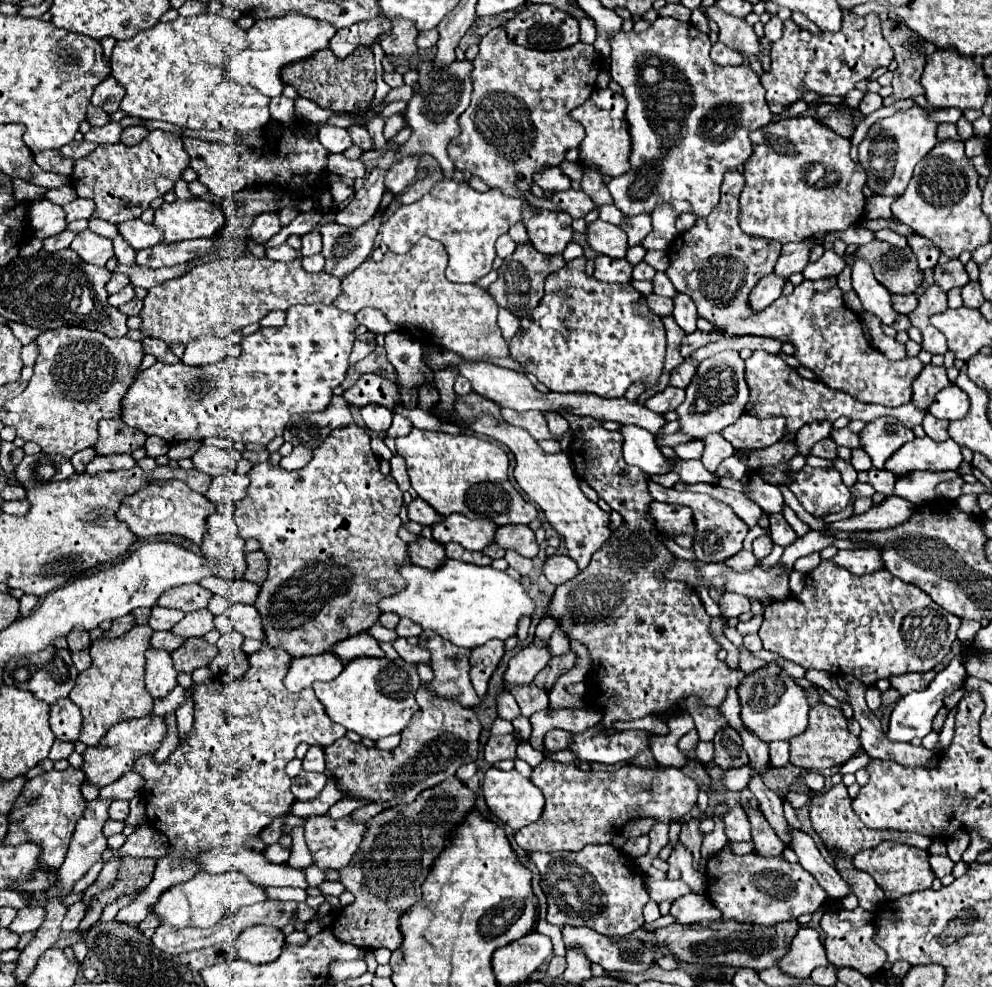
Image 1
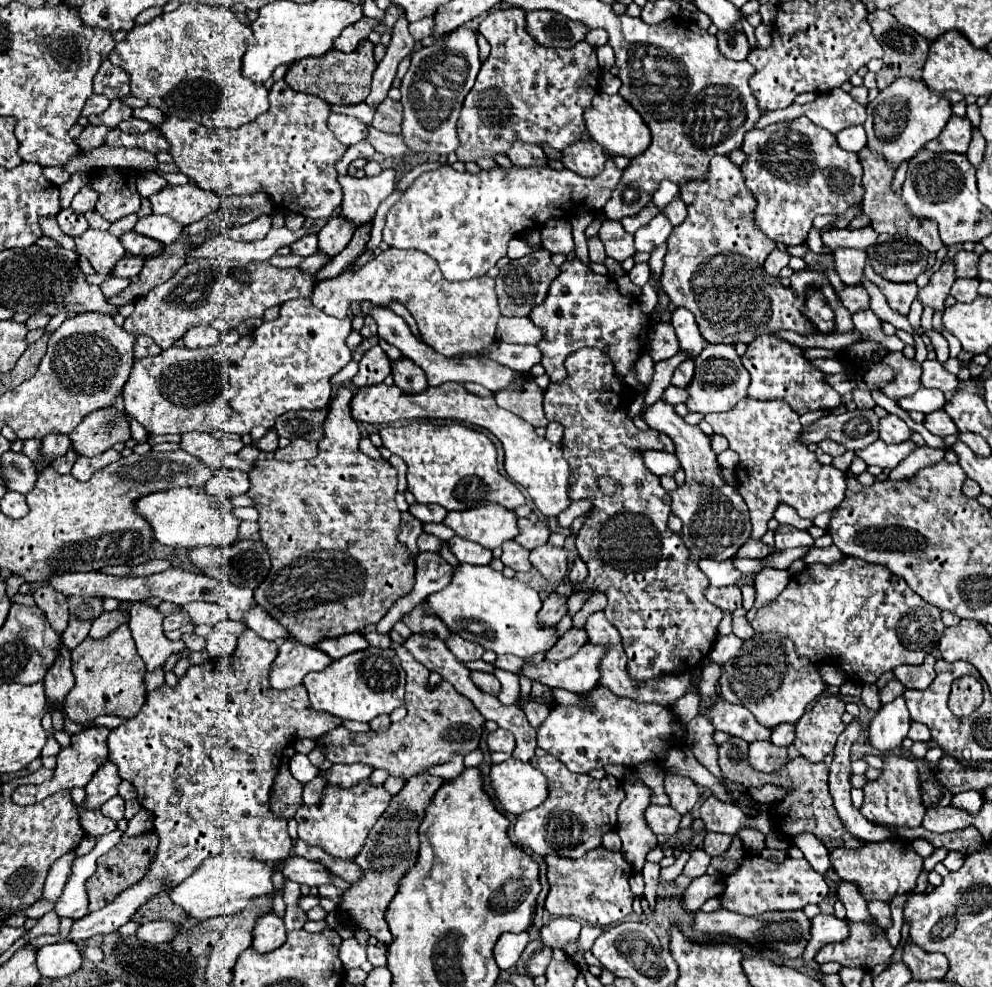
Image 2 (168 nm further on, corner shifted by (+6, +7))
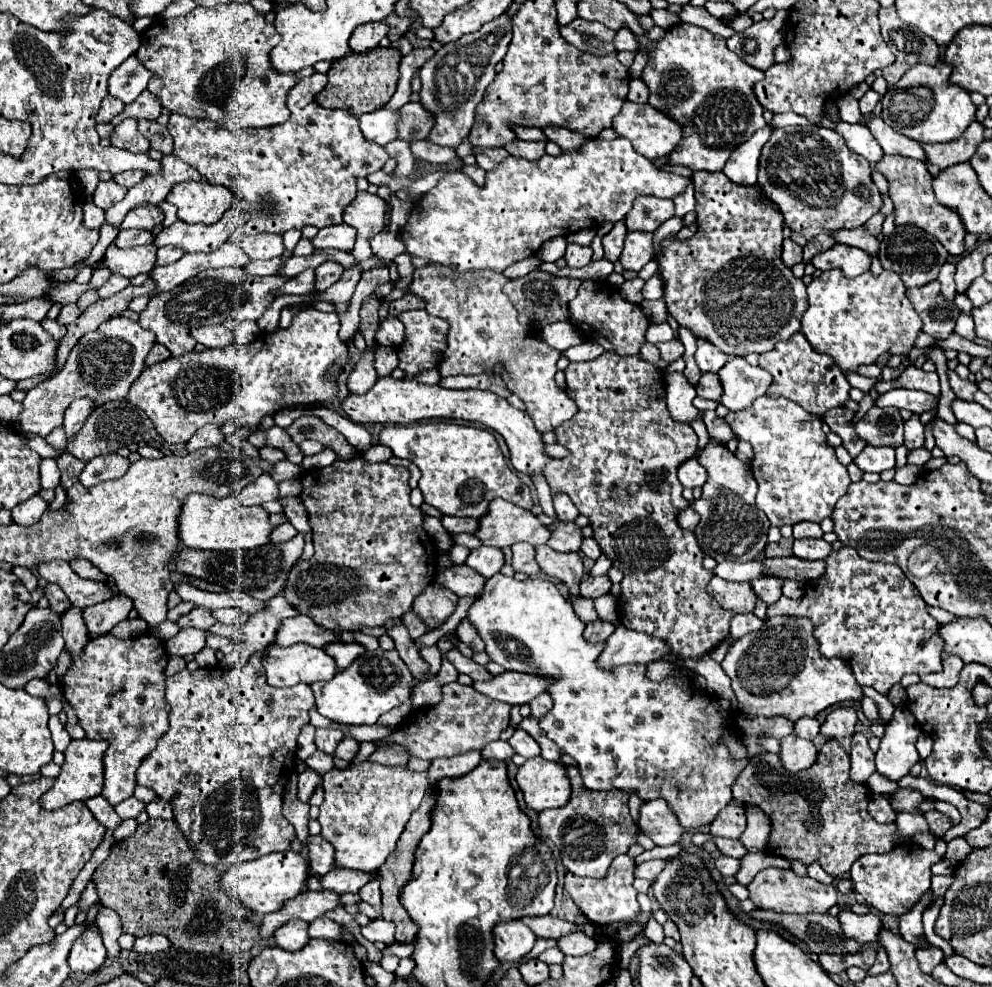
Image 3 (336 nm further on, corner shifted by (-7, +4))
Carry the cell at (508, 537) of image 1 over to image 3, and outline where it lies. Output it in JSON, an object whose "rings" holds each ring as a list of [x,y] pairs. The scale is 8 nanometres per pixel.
{"rings":[[[556,522],[550,526],[552,536],[548,540],[548,546],[558,552],[578,552],[584,540],[582,528],[578,528],[574,522]]]}

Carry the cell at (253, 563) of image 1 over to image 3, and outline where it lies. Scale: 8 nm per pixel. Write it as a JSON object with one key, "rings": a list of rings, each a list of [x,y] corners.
{"rings":[[[298,532],[292,540],[288,540],[284,544],[270,542],[266,546],[260,546],[254,550],[238,550],[232,554],[182,548],[178,552],[174,566],[176,566],[176,572],[180,572],[180,574],[194,576],[194,578],[200,578],[200,580],[206,580],[212,584],[220,584],[226,590],[240,590],[240,592],[246,592],[258,600],[270,600],[282,592],[288,572],[294,566],[294,562],[300,558],[304,544],[306,544],[304,534]]]}

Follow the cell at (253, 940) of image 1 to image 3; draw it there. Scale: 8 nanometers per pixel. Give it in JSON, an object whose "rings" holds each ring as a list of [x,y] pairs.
{"rings":[[[288,920],[286,924],[282,924],[276,932],[274,932],[276,944],[284,950],[300,950],[308,944],[310,936],[308,936],[308,922],[304,920]]]}

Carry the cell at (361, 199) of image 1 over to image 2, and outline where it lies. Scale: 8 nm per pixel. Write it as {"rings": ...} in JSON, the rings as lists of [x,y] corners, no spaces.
{"rings":[[[335,215],[335,217],[327,219],[327,223],[323,225],[323,229],[317,235],[319,249],[323,253],[329,253],[329,257],[335,257],[351,241],[353,231],[355,231],[355,223],[343,215]]]}

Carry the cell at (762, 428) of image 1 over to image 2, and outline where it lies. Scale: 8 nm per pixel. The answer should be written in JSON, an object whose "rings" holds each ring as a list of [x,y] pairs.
{"rings":[[[743,399],[727,413],[713,413],[705,417],[715,433],[727,437],[729,447],[739,453],[739,465],[735,469],[739,495],[751,511],[751,539],[761,541],[767,533],[767,521],[773,517],[775,507],[783,501],[797,509],[799,517],[815,519],[823,511],[839,507],[845,499],[845,473],[833,465],[821,465],[815,453],[807,451],[797,441],[801,429],[799,415],[783,401],[757,401]]]}

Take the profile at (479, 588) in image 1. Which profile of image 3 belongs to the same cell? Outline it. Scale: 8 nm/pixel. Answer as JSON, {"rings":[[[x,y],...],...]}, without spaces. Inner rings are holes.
{"rings":[[[498,572],[486,580],[484,596],[470,606],[468,618],[486,642],[486,654],[492,662],[506,670],[552,680],[546,692],[552,696],[554,706],[540,718],[540,728],[564,754],[570,754],[578,762],[578,770],[588,790],[618,788],[640,800],[662,798],[668,802],[680,826],[686,832],[694,832],[710,824],[716,814],[732,802],[732,784],[738,774],[756,754],[766,752],[760,746],[762,734],[740,732],[734,724],[738,714],[734,710],[724,710],[716,696],[706,694],[696,684],[676,684],[672,676],[662,682],[652,682],[646,676],[646,664],[624,664],[610,670],[602,668],[596,658],[604,650],[604,642],[590,644],[584,640],[582,632],[586,624],[574,614],[570,600],[566,600],[546,578],[536,576],[518,582]],[[722,736],[734,736],[748,750],[746,758],[734,760]]]}

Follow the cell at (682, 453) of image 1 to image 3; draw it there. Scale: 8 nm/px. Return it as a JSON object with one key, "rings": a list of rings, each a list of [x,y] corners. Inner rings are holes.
{"rings":[[[604,352],[602,356],[598,356],[596,360],[590,360],[590,362],[570,362],[568,368],[564,370],[564,374],[566,374],[566,384],[568,384],[566,392],[570,394],[572,400],[576,400],[576,404],[578,404],[580,410],[578,410],[578,416],[574,416],[574,420],[568,420],[568,422],[560,424],[560,426],[554,430],[556,442],[562,444],[564,448],[568,448],[568,456],[562,458],[562,460],[552,460],[552,462],[548,462],[546,468],[544,468],[544,470],[546,470],[544,476],[546,476],[546,480],[548,480],[550,488],[552,488],[552,496],[558,494],[558,492],[564,492],[564,494],[570,496],[570,500],[572,500],[574,506],[580,510],[580,514],[584,514],[584,516],[590,518],[590,522],[592,522],[592,526],[594,526],[594,540],[596,540],[596,542],[600,544],[600,548],[608,554],[608,558],[612,560],[612,564],[624,572],[624,580],[620,582],[620,584],[622,584],[622,594],[620,594],[620,622],[622,622],[626,628],[632,628],[632,630],[636,630],[636,632],[644,632],[644,634],[650,634],[650,636],[658,636],[660,640],[664,638],[664,640],[672,646],[672,650],[678,652],[680,656],[704,656],[704,654],[708,654],[720,640],[724,640],[724,638],[728,636],[728,628],[730,628],[728,624],[730,624],[730,618],[732,618],[734,614],[732,614],[732,612],[726,612],[714,598],[710,598],[710,596],[706,594],[706,584],[708,584],[708,580],[710,580],[714,574],[702,566],[704,552],[700,550],[700,546],[698,546],[694,534],[688,532],[688,530],[684,530],[684,528],[680,528],[680,526],[678,526],[678,520],[676,520],[678,514],[680,514],[684,508],[690,506],[690,502],[682,496],[682,484],[678,482],[676,472],[678,472],[678,466],[680,466],[684,460],[694,458],[694,454],[696,454],[696,444],[698,444],[696,432],[692,430],[690,424],[686,424],[686,422],[676,422],[676,420],[670,416],[670,412],[668,412],[668,408],[666,408],[666,390],[664,390],[664,382],[662,382],[664,372],[662,372],[658,366],[654,366],[654,364],[650,364],[650,362],[646,362],[646,360],[642,360],[642,356],[618,356],[616,352]],[[630,484],[638,484],[638,486],[640,486],[638,494],[628,494],[628,486],[630,486]]]}

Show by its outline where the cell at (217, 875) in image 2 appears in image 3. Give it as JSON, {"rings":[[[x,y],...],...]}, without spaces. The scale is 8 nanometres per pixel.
{"rings":[[[284,850],[284,852],[272,852],[252,862],[244,862],[228,868],[220,884],[252,912],[270,914],[270,912],[278,912],[286,904],[286,900],[296,898],[302,892],[306,880],[308,880],[308,862],[304,860],[304,856],[294,850]]]}

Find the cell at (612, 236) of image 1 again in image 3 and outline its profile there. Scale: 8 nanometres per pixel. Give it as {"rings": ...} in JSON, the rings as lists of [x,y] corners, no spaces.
{"rings":[[[628,232],[620,262],[626,270],[640,272],[644,264],[654,258],[654,244],[650,232]]]}

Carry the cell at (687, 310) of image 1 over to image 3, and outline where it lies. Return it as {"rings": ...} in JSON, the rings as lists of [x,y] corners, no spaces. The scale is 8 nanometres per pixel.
{"rings":[[[698,340],[698,350],[694,358],[702,372],[712,372],[712,374],[718,374],[720,368],[728,362],[728,356],[718,352],[718,348],[714,348],[712,344],[706,344],[706,340]]]}

